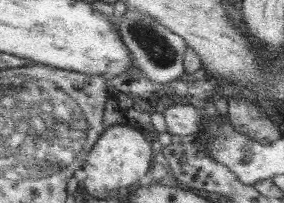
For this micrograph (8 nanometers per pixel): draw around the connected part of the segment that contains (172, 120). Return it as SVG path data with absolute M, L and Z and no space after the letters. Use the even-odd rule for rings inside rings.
M168 103L168 108L163 113L166 125L168 126L167 132L171 135L178 135L183 139L196 138L202 129L202 114L193 105L179 106L176 104Z

